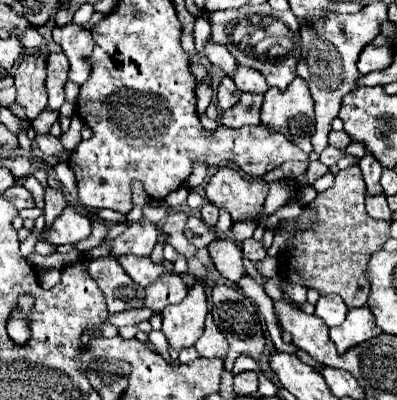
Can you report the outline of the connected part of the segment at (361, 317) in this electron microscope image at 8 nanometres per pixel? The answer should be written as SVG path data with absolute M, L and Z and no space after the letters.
M363 306L363 308L349 310L345 322L337 328L331 328L329 334L331 334L331 340L337 344L337 350L347 352L357 344L363 344L369 338L379 336L381 328L375 326L371 312L367 312L367 306Z

